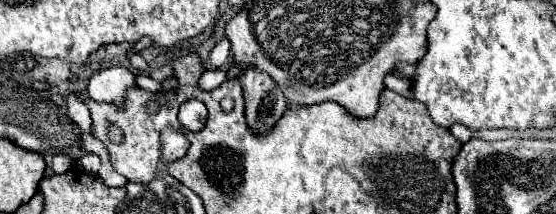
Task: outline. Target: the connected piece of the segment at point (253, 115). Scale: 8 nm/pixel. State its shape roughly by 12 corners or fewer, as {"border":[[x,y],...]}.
{"border":[[269,75],[239,77],[251,133],[265,135],[287,103]]}

